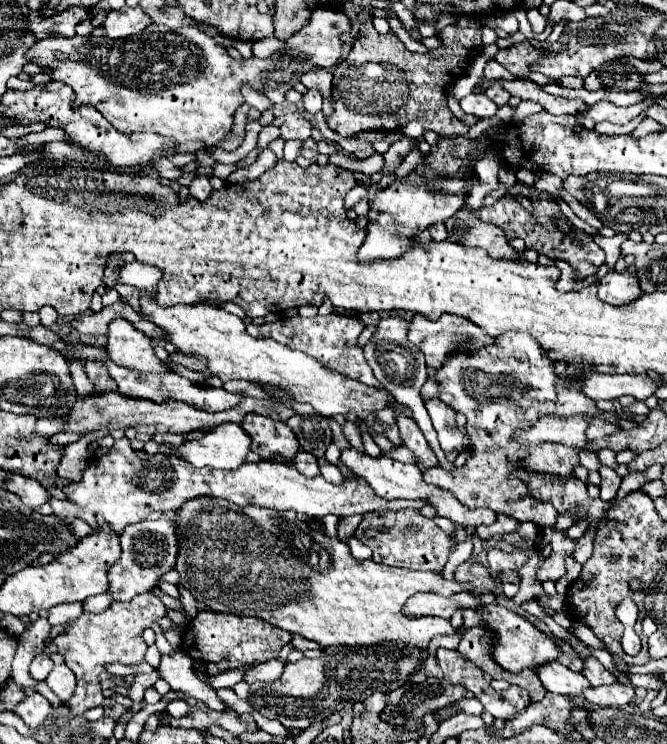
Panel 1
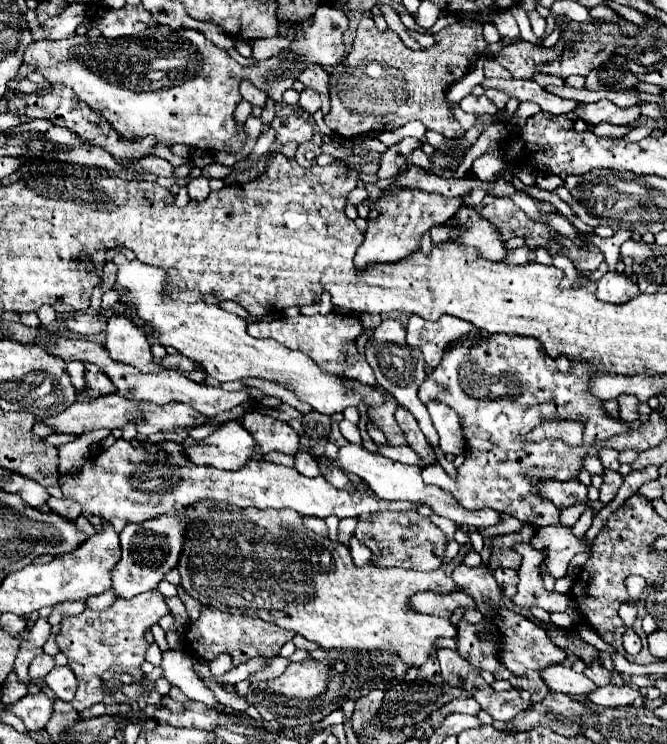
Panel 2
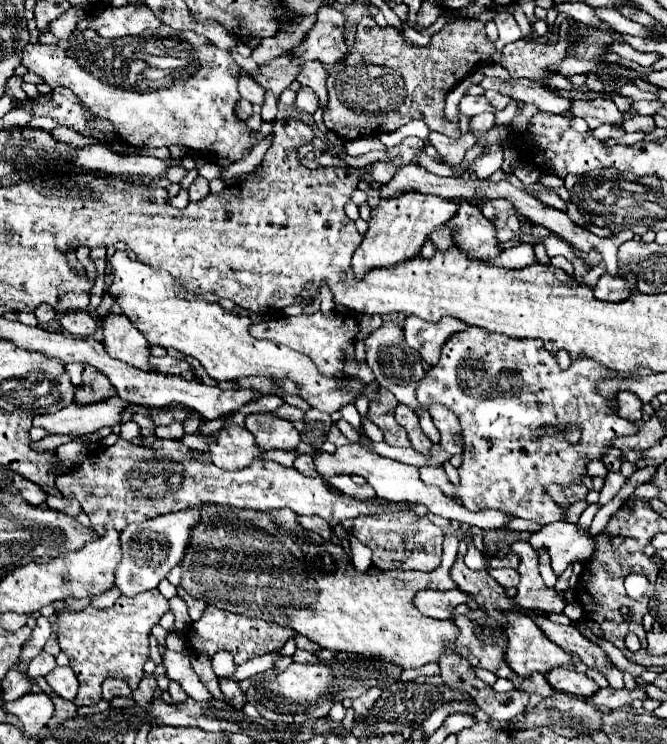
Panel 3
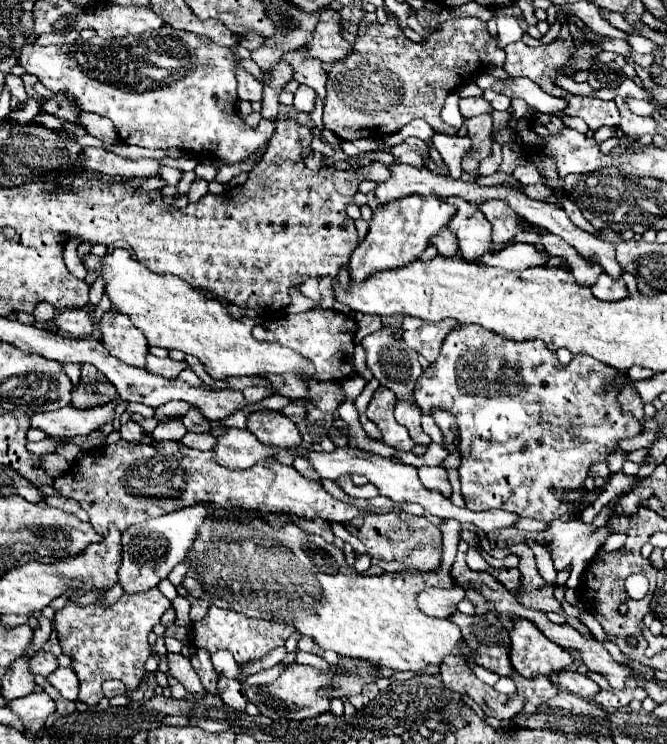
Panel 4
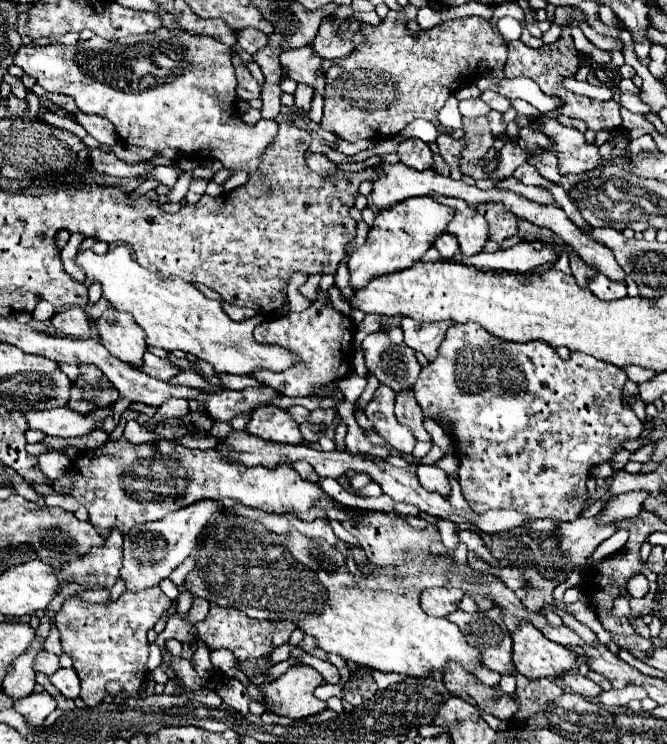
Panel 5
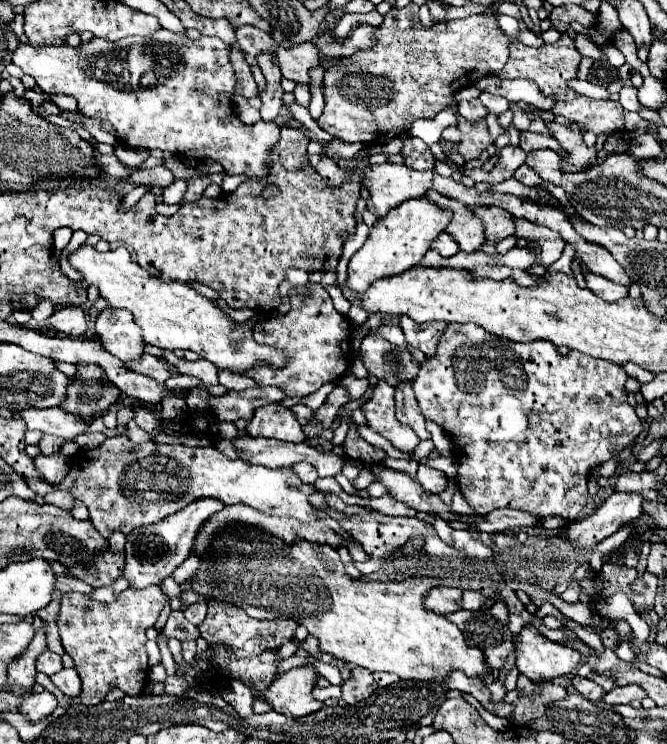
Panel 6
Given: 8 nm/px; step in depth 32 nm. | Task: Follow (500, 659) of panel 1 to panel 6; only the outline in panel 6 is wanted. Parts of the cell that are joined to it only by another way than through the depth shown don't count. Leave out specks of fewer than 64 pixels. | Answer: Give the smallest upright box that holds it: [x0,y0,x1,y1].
[516,626,582,682]

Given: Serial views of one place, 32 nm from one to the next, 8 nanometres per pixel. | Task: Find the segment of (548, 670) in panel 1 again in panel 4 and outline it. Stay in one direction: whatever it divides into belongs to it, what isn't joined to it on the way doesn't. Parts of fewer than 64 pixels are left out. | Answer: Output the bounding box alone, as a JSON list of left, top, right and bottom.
[550,670,600,700]

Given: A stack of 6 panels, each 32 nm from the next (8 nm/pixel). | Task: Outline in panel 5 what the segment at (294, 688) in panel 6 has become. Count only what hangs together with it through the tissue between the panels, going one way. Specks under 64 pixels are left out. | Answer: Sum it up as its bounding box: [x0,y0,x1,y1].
[250,666,326,718]

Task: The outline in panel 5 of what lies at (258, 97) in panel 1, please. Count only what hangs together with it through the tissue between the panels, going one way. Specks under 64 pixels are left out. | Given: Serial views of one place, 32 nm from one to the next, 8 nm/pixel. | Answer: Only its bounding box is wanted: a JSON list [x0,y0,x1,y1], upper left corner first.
[232,54,262,100]

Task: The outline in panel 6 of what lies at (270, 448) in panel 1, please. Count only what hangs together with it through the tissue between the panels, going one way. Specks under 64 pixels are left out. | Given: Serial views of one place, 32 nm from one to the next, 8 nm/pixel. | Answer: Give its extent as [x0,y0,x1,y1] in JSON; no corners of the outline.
[246,404,306,442]

